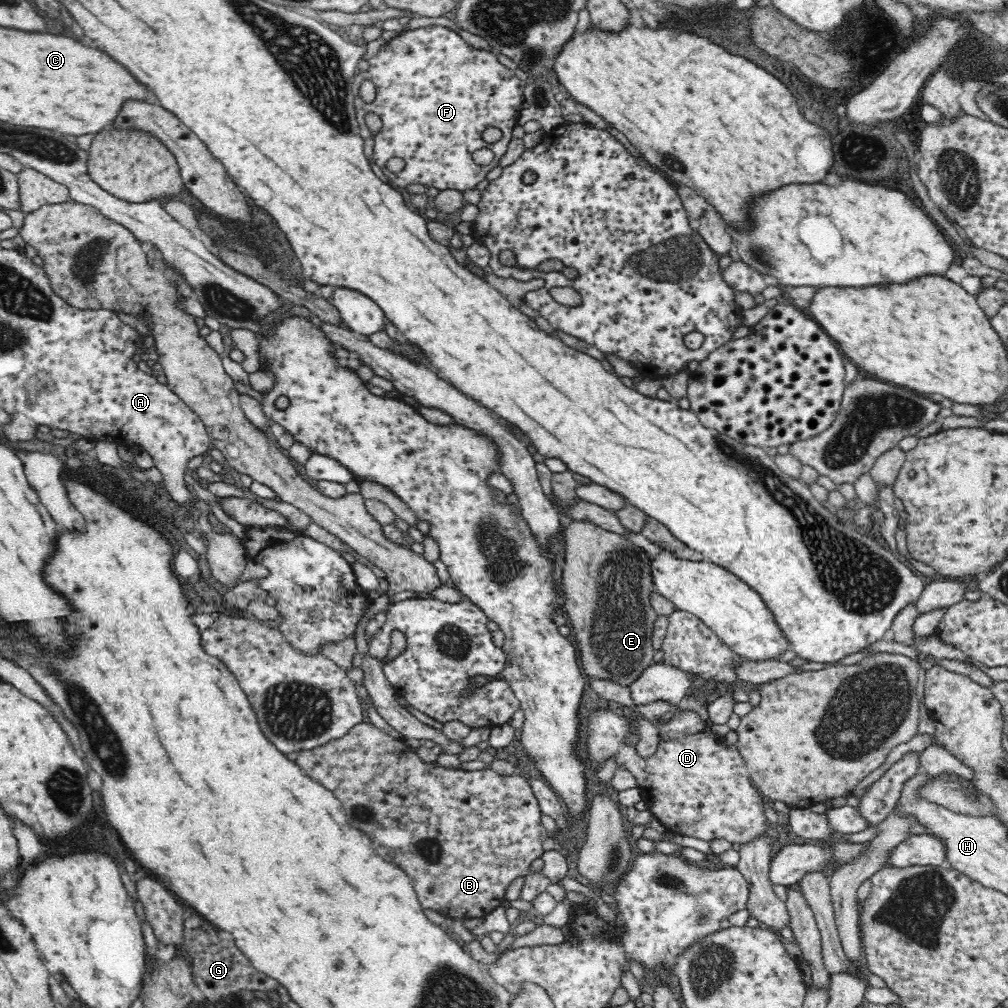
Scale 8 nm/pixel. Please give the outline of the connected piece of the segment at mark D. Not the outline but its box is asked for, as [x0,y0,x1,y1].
[588,710,771,847]

